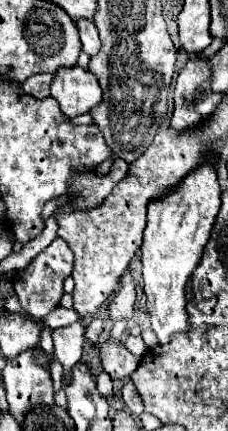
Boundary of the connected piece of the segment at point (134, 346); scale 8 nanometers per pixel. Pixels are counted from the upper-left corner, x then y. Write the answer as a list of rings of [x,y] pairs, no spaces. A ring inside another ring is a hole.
[[[127,337],[127,341],[125,341],[125,347],[133,353],[133,355],[137,355],[137,357],[143,357],[145,355],[145,343],[143,343],[143,339],[141,337]]]

